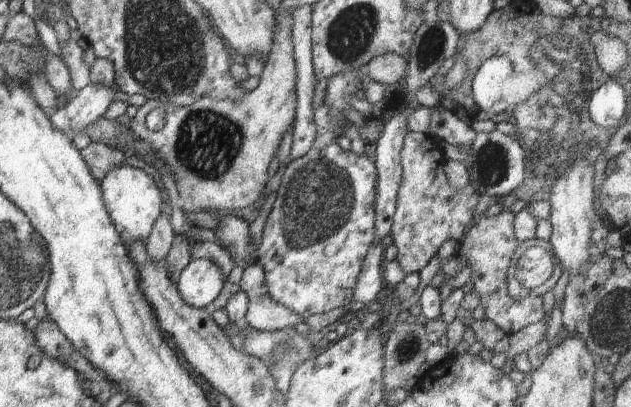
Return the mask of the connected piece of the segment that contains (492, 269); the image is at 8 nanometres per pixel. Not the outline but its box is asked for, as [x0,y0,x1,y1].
[457,205,545,336]

